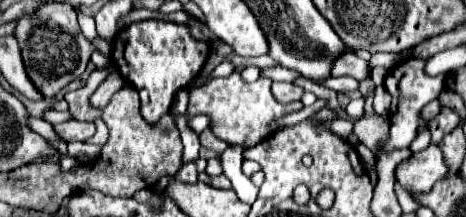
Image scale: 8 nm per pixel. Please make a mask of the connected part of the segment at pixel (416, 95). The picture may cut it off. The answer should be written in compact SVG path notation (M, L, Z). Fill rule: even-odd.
M409 57L407 61L401 61L399 65L395 65L387 77L385 77L385 89L391 93L393 103L391 103L391 121L389 130L389 139L383 145L385 151L392 151L395 147L409 147L413 143L413 139L417 137L417 133L421 129L427 129L427 121L421 115L421 109L435 97L439 97L439 93L445 89L447 85L447 75L437 75L431 77L425 73L425 59L421 57Z

